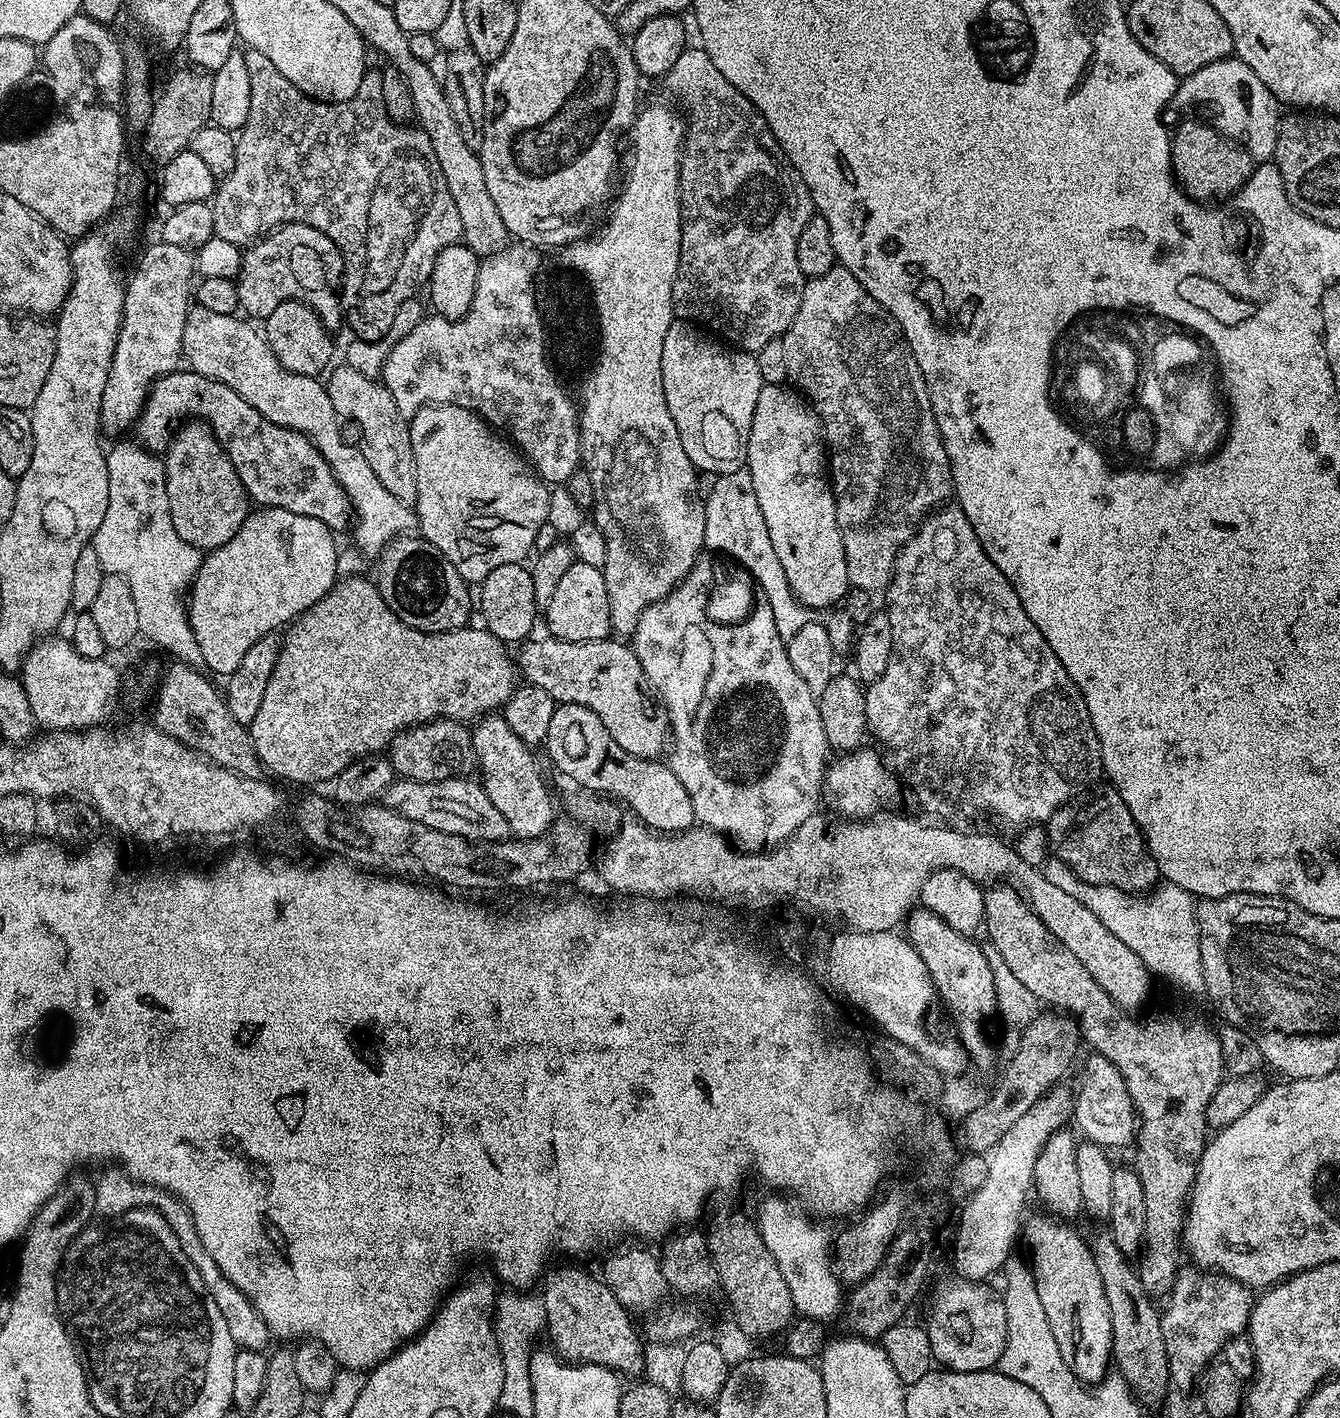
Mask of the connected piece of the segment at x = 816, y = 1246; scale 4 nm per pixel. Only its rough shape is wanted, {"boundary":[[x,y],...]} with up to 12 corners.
{"boundary":[[772,1194],[758,1227],[801,1317],[841,1315],[830,1232]]}

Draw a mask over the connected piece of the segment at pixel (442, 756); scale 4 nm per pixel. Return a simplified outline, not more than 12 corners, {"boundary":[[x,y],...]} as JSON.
{"boundary":[[459,720],[404,729],[386,757],[397,777],[464,778],[477,767]]}

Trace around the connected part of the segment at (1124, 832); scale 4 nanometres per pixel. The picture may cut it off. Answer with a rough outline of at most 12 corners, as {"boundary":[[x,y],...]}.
{"boundary":[[1120,793],[1059,808],[1048,846],[1088,886],[1148,894],[1156,859]]}

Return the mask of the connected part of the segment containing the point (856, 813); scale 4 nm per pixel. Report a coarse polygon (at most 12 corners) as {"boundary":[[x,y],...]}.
{"boundary":[[875,747],[837,755],[823,795],[837,817],[875,816],[897,777]]}

